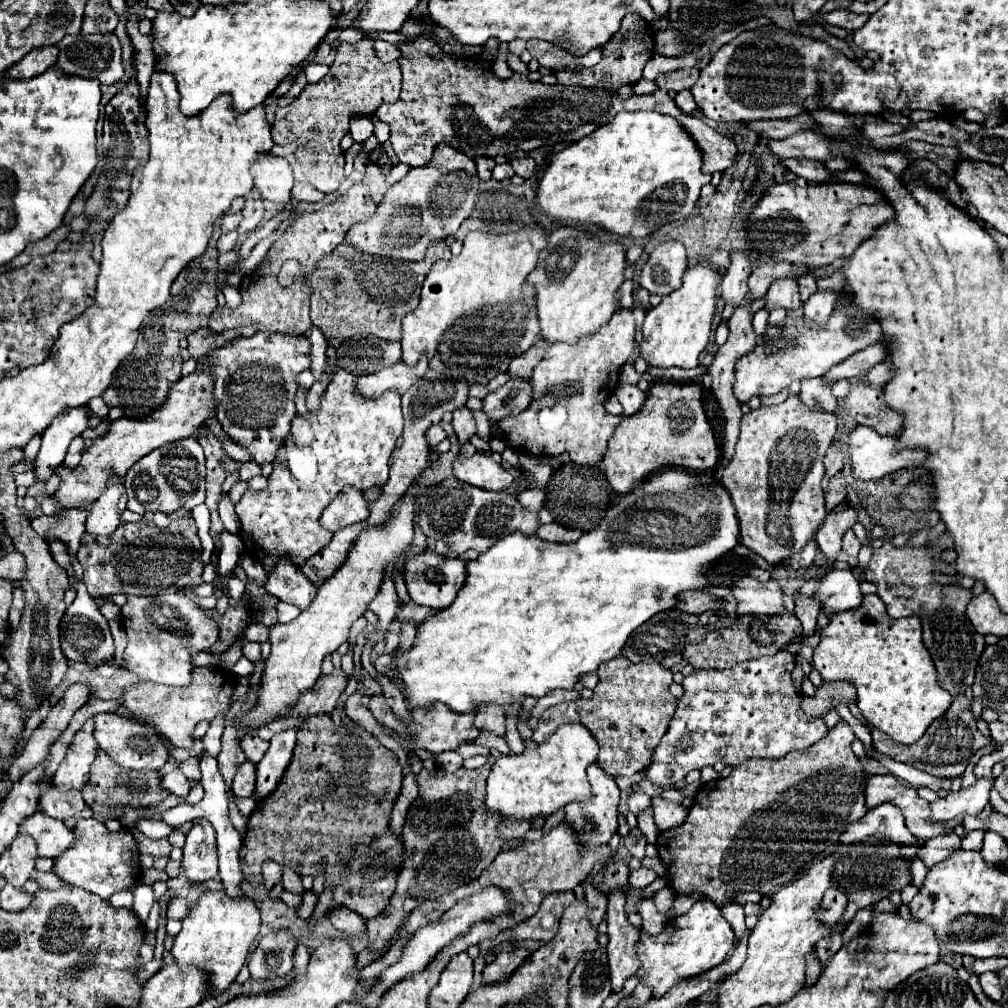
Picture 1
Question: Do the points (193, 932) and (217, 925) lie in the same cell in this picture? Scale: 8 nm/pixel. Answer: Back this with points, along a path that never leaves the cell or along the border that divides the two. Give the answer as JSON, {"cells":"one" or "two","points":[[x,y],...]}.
{"cells":"one","points":[[204,938]]}

